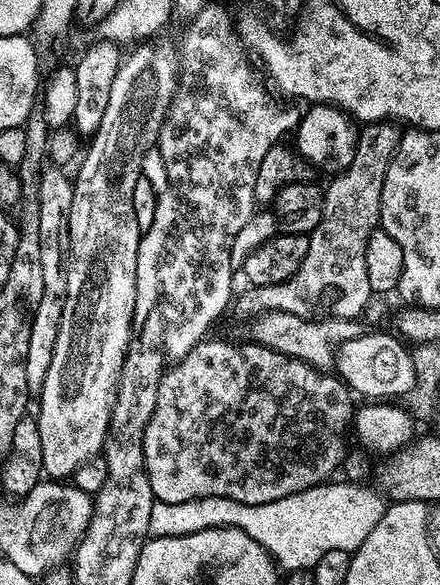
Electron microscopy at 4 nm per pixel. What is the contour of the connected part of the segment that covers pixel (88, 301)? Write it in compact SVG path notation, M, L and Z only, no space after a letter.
M148 40L134 47L131 55L124 57L119 64L117 77L113 79L113 89L109 91L109 104L105 107L105 117L101 119L101 128L89 140L91 146L87 155L82 155L83 163L79 166L79 175L74 175L73 181L73 208L69 208L69 232L65 239L65 269L67 272L67 299L63 302L63 315L61 316L61 328L57 328L57 344L53 344L53 360L49 360L49 372L45 372L45 384L37 395L39 402L39 432L41 434L41 464L44 475L51 480L67 480L74 475L75 470L91 458L100 457L103 441L109 428L109 420L113 412L113 404L117 396L121 370L125 364L127 349L131 343L131 325L133 324L133 312L137 300L137 252L139 251L139 239L141 237L141 225L139 226L139 214L135 211L135 189L141 186L142 158L150 149L157 146L159 133L167 114L171 111L172 102L179 88L181 75L181 58L175 55L175 50L167 42L160 40Z

